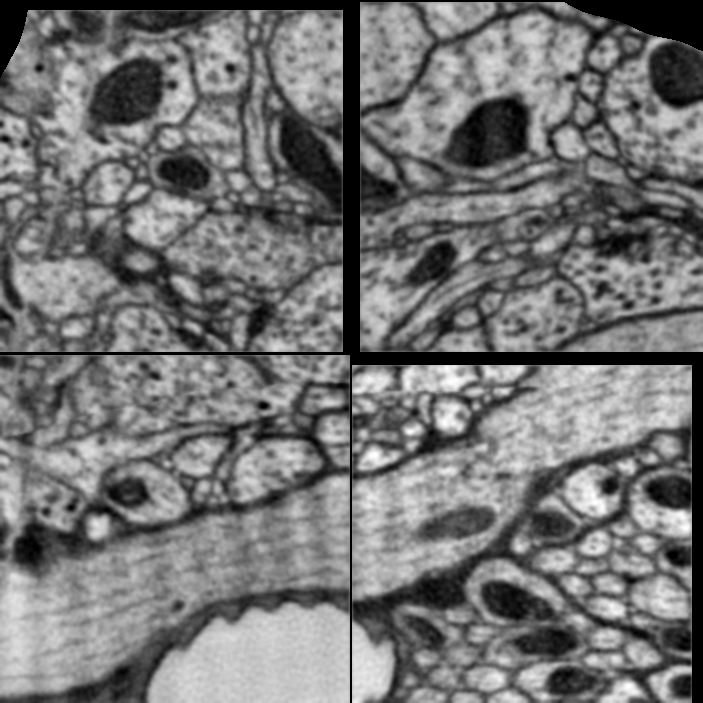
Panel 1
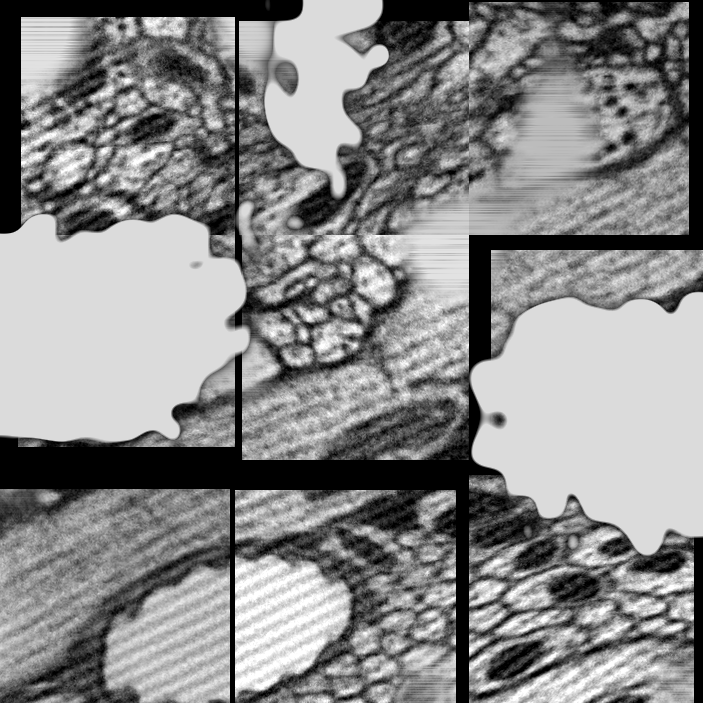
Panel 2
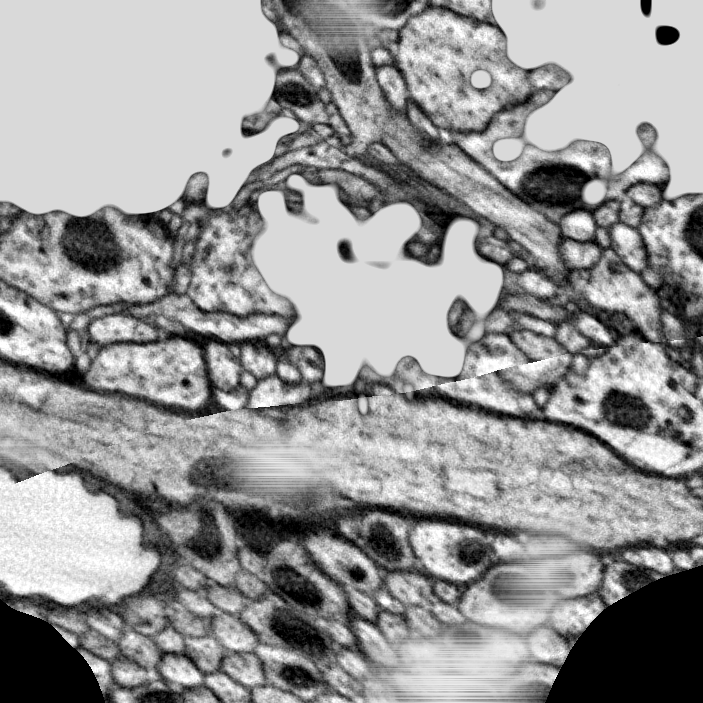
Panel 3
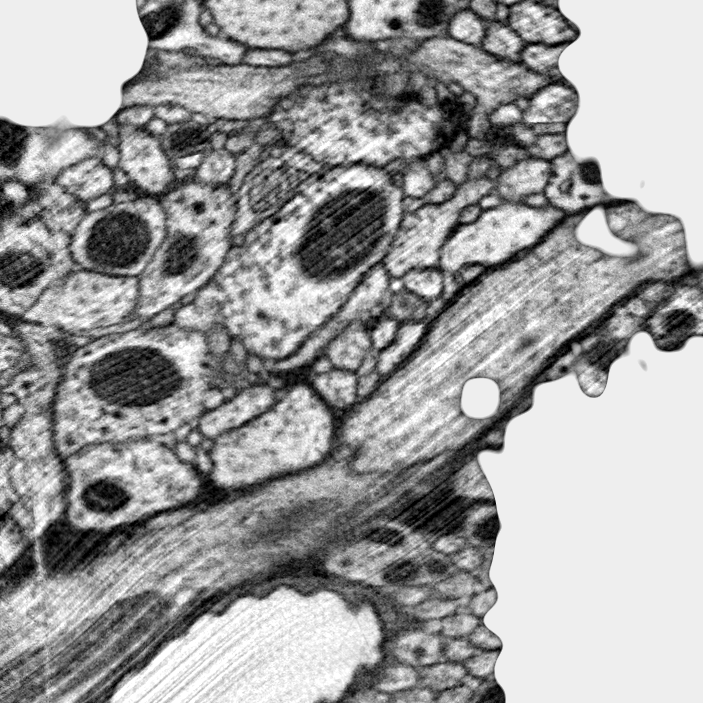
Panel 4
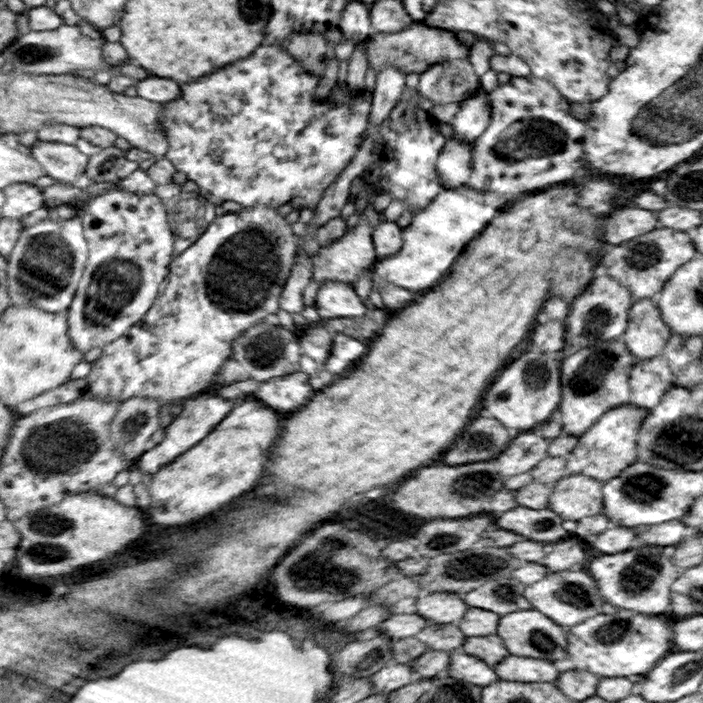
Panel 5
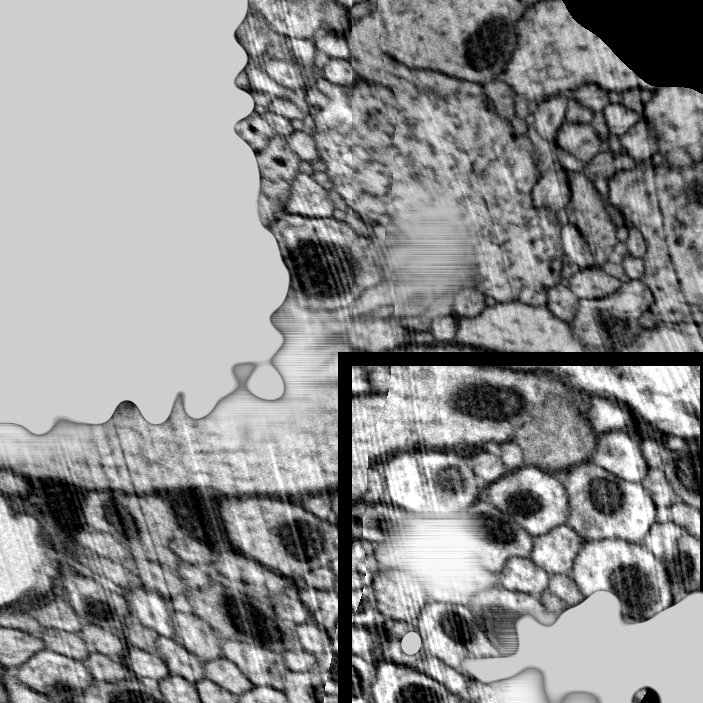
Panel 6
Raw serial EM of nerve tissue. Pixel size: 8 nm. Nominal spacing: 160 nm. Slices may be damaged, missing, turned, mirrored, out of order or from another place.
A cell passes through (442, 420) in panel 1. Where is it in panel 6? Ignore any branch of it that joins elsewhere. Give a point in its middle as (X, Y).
(370, 336)

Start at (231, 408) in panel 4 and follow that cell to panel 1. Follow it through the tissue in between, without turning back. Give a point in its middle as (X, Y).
(199, 459)

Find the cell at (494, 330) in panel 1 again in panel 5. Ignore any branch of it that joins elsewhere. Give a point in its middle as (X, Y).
(457, 164)

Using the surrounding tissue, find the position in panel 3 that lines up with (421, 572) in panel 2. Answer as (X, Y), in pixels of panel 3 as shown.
(251, 610)

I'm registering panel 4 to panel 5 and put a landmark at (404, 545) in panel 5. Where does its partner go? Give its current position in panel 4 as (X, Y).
(435, 541)

